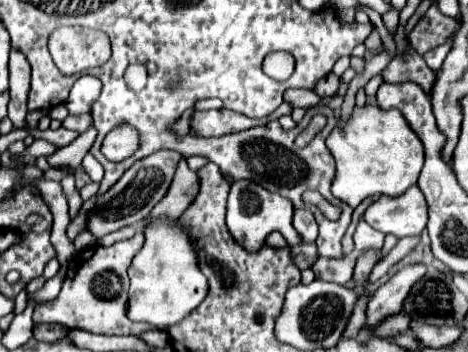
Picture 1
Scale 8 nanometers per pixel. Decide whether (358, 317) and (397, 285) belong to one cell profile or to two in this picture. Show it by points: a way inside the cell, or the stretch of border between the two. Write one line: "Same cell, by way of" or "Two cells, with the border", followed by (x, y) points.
Two cells, with the border (366, 326), (367, 301), (369, 301), (372, 295)

